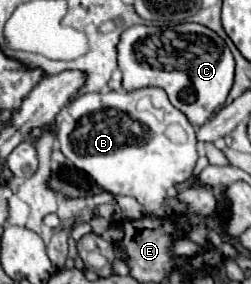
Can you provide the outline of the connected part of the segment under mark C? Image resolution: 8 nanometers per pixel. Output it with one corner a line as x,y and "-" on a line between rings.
180,23
168,29
156,29
154,25
134,25
126,29
118,43
118,67
124,75
122,87
126,91
144,87
164,89
170,103
182,111
192,125
204,125
220,107
224,107
234,83
234,59
230,49
212,29
198,23

